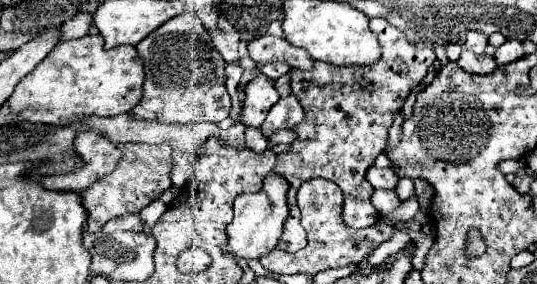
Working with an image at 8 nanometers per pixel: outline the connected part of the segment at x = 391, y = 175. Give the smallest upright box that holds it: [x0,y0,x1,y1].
[366,167,398,189]

